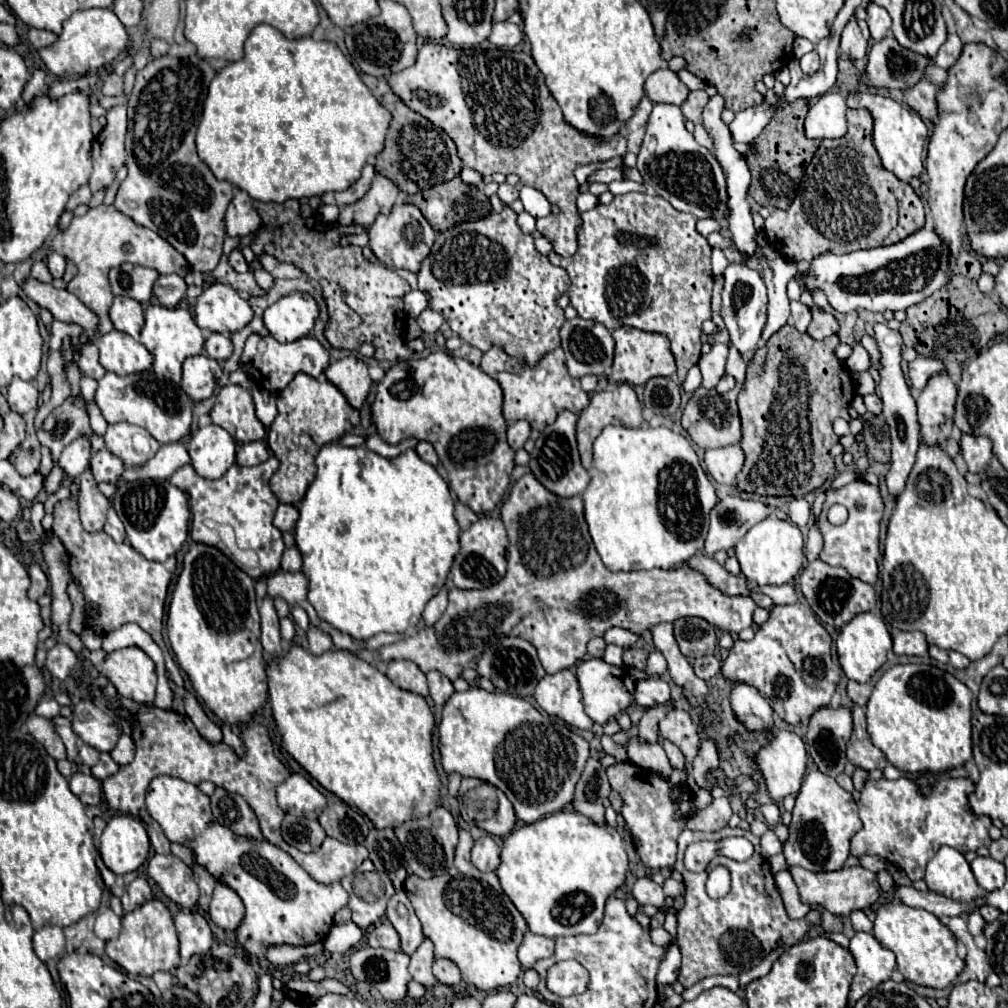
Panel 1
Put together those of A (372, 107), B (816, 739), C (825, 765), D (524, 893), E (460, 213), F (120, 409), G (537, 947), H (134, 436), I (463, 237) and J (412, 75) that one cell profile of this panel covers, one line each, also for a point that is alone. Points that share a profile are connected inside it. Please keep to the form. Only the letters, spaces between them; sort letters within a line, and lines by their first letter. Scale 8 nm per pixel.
A
B C
D
E
F
G
H
I
J

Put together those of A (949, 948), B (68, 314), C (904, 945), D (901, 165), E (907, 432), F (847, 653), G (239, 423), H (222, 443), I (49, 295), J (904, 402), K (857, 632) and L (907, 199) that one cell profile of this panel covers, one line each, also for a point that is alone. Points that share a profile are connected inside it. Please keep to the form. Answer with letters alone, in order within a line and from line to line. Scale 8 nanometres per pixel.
A C
B I
D
E J
F K
G
H
L

